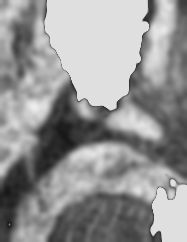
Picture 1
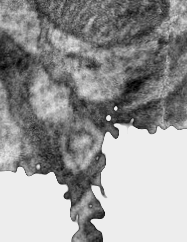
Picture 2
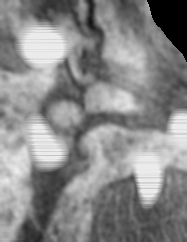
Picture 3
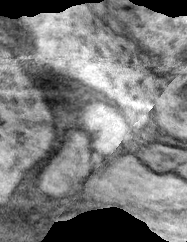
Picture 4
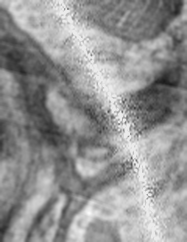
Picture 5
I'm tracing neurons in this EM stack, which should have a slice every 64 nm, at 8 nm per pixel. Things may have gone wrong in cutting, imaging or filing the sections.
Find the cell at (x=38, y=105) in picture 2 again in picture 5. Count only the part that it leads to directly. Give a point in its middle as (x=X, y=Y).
(x=72, y=122)

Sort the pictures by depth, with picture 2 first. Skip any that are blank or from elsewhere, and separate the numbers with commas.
2, 5, 1, 3, 4

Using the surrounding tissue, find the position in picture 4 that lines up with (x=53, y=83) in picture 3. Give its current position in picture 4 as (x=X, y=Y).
(x=160, y=119)

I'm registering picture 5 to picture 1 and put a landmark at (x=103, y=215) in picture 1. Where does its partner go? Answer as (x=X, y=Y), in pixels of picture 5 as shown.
(x=133, y=19)

